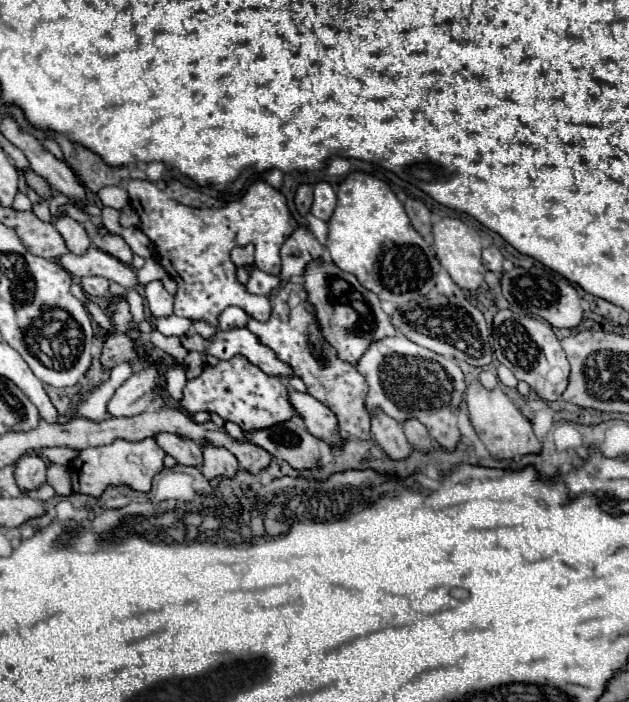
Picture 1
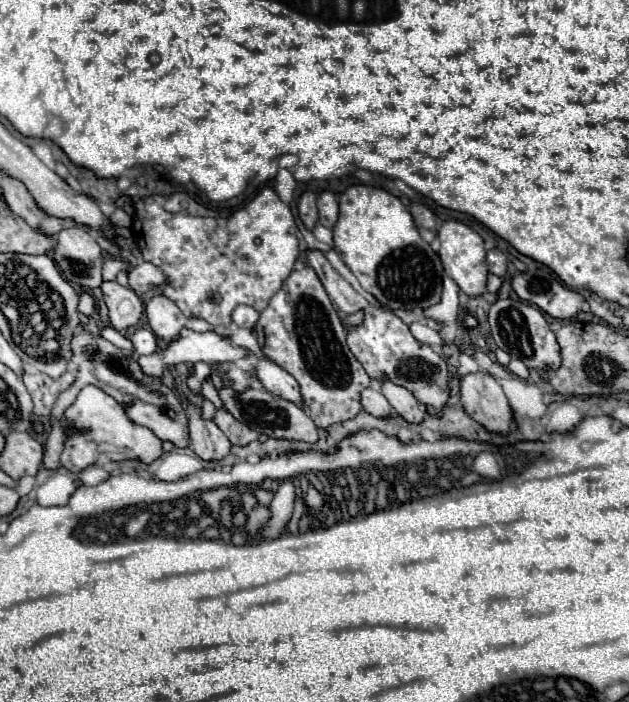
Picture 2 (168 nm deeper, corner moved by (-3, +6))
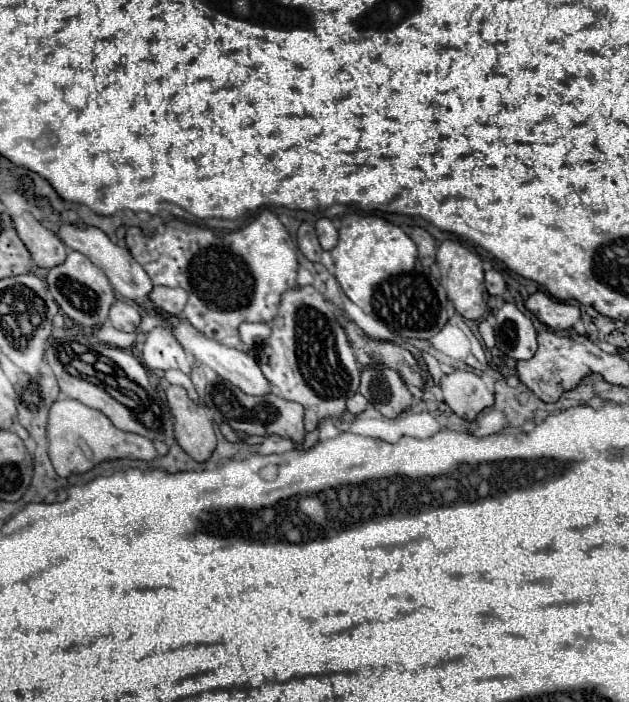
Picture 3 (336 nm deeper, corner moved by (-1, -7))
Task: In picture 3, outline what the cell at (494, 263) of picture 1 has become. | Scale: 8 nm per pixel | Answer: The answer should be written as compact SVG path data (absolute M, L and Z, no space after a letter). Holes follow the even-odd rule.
M495 269L485 271L485 283L487 283L489 295L493 295L493 297L501 297L503 295L505 281L503 281L503 275L499 271L495 271Z

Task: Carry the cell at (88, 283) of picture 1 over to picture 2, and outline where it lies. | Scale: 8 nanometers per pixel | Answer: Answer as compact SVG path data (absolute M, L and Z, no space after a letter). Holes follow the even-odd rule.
M103 282L101 290L109 308L111 326L115 330L127 330L129 326L135 326L141 320L143 304L131 288L119 286L117 282Z

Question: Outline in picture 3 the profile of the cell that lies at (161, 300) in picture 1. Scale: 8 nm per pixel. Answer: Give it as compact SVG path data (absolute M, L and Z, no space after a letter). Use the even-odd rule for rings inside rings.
M155 327L147 333L143 345L143 363L151 371L179 369L185 375L191 375L191 361L187 359L185 349L181 343L177 343L177 339L173 339L173 333L167 327Z

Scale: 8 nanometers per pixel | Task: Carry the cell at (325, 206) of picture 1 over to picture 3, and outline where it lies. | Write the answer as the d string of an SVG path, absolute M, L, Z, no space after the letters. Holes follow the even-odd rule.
M321 217L317 223L315 223L315 231L319 235L319 243L325 251L331 251L335 245L337 245L337 229L335 225L331 223L331 219L327 217Z

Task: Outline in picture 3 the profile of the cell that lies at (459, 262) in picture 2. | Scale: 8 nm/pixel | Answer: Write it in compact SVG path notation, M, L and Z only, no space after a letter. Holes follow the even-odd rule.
M443 241L437 249L436 261L430 268L430 275L441 280L449 299L453 301L459 315L465 319L481 319L487 311L487 289L483 281L483 261L479 255L463 247L459 241Z

